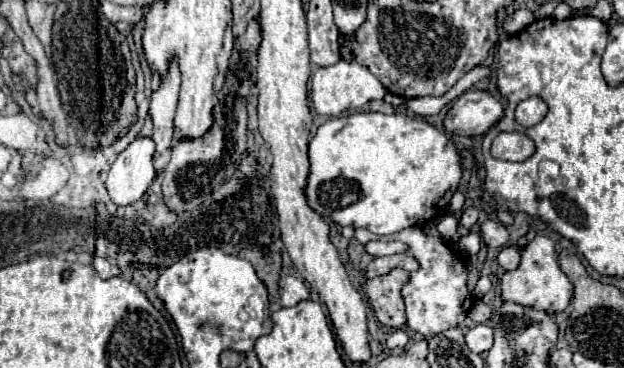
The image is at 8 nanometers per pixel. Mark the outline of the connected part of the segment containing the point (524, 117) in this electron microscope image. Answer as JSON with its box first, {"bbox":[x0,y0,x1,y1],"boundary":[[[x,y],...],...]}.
{"bbox":[516,97,548,127],"boundary":[[[530,97],[516,107],[516,121],[524,127],[532,127],[544,119],[548,113],[548,105],[540,97]]]}

